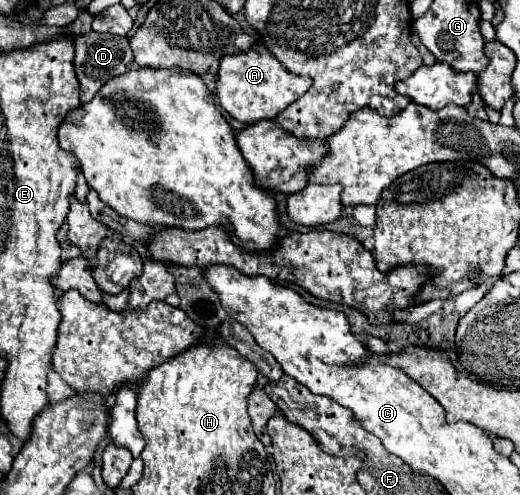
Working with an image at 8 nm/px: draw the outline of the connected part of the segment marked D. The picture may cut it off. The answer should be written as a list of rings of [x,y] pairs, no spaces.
[[[86,32],[82,36],[76,36],[74,40],[76,46],[76,58],[74,58],[74,66],[76,66],[76,76],[80,80],[80,102],[88,102],[94,98],[94,94],[100,90],[100,86],[104,82],[108,82],[110,78],[128,72],[134,66],[134,56],[132,50],[128,46],[128,36],[120,38],[116,34],[98,34],[98,32]]]

